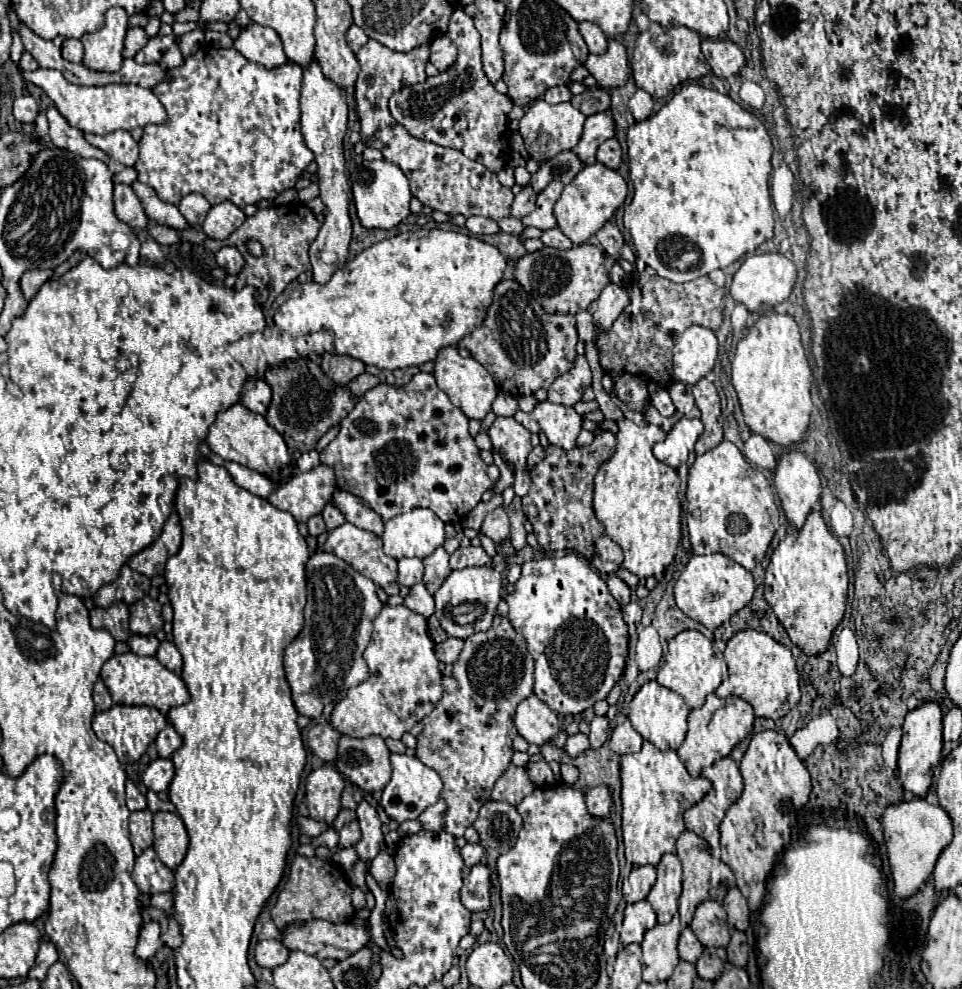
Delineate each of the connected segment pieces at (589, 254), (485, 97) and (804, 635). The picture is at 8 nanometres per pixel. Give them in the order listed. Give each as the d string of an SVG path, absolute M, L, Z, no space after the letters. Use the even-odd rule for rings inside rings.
M585 242L569 250L541 248L539 252L527 254L517 262L515 268L517 282L547 310L559 314L577 314L587 310L595 302L601 290L609 284L609 264L601 246Z
M457 6L449 18L447 36L459 50L455 64L421 84L395 92L389 100L391 116L415 138L457 148L491 172L499 172L507 164L511 152L507 114L513 108L513 102L509 96L499 94L487 80L481 68L481 36L473 24L473 18L467 16L461 6Z
M813 510L803 528L789 528L787 536L773 550L765 570L765 600L785 626L793 644L805 654L819 654L827 648L833 630L845 614L847 600L847 564L843 546L827 530L819 510Z

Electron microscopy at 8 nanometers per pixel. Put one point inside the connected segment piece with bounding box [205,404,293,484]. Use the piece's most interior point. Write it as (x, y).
(238, 435)

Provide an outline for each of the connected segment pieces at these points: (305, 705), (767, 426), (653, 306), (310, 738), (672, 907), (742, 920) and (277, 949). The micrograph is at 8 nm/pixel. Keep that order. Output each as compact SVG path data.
M317 550L307 562L307 606L301 634L285 648L285 674L299 714L319 718L325 704L347 696L351 686L367 680L363 650L371 640L373 620L383 608L373 580L355 572L335 554Z
M769 312L747 330L733 356L731 382L741 402L745 424L781 446L801 442L811 416L811 368L797 318Z
M650 267L639 274L639 282L627 284L631 302L621 312L621 316L615 320L611 330L607 334L599 334L599 346L601 346L601 366L603 370L613 378L615 392L621 400L629 404L631 410L643 410L645 400L659 388L667 388L673 380L673 366L671 366L671 348L675 340L681 336L681 332L691 324L701 324L705 328L717 330L723 320L723 296L725 290L709 280L709 276L701 276L687 284L675 284L671 280L665 280Z
M313 724L307 734L307 744L315 756L331 764L337 756L337 744L341 734L331 724Z
M665 854L657 864L657 880L647 896L647 902L657 912L657 922L669 922L677 912L681 894L681 862L677 854Z
M731 888L723 900L723 908L729 916L729 924L735 926L737 930L745 930L749 926L749 908L745 896L737 890Z
M263 940L255 946L257 964L269 970L285 964L287 956L289 956L289 950L283 946L281 940Z

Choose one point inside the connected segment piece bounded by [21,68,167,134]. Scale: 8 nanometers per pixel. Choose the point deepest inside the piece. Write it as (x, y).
(92, 109)

